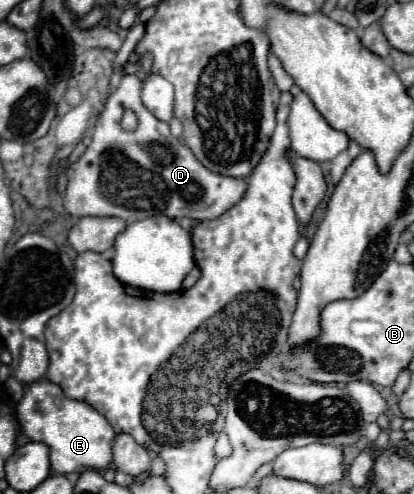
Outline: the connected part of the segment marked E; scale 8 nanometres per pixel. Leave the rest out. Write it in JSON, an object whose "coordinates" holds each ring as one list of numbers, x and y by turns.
{"coordinates":[[48,379,24,385,24,397,16,405,16,419,26,437,48,445,50,465,56,473,66,475,76,469,104,469,112,463,112,439,116,433,104,415,84,401,68,399,60,385]]}

